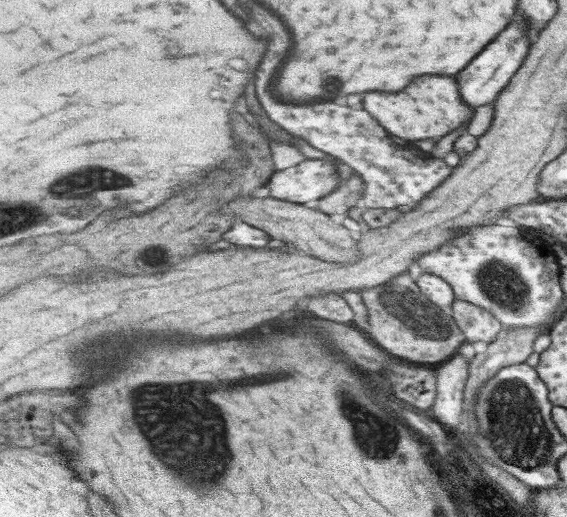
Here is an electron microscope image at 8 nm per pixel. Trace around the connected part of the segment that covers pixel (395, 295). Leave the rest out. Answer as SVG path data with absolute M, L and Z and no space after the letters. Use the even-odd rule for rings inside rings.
M383 283L381 287L361 291L367 309L368 332L374 343L393 355L415 363L435 363L448 360L465 341L462 330L452 316L442 316L432 308L432 302L419 290L414 293L403 286Z

